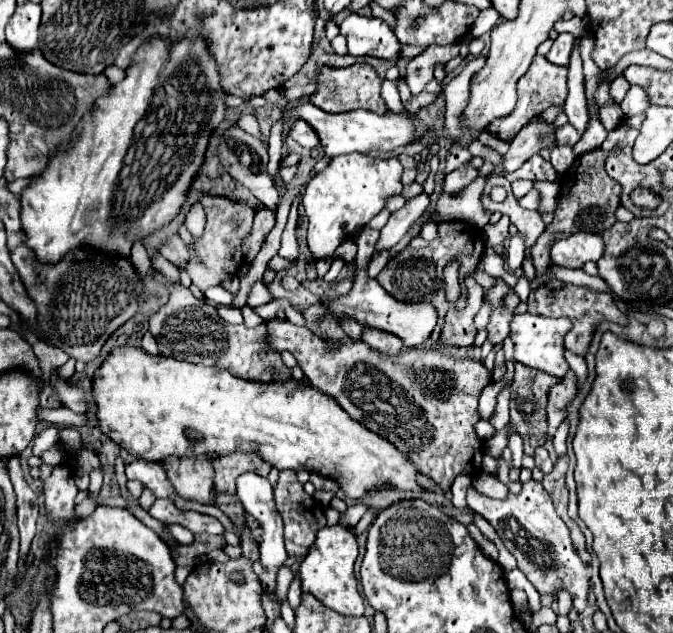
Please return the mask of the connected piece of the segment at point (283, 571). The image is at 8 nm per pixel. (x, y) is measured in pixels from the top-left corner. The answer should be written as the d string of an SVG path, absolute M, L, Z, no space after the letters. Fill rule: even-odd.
M280 568L280 572L278 572L278 576L276 576L276 598L280 600L280 602L284 602L286 600L286 594L288 594L288 586L292 584L292 580L294 580L294 574L290 572L290 568Z

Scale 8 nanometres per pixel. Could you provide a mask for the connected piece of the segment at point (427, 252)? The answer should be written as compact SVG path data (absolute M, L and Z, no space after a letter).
M440 222L438 236L432 242L422 238L410 240L376 276L376 282L398 302L404 304L432 304L438 310L438 324L442 324L450 302L444 294L444 268L450 262L460 264L460 272L474 272L484 248L484 232L468 222Z

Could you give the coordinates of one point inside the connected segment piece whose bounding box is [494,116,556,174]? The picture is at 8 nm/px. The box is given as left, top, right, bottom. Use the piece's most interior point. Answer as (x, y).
(537, 135)

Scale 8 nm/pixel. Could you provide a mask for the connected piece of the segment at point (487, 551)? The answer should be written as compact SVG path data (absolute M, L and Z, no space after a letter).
M466 524L466 528L468 528L468 532L470 532L470 536L476 540L476 544L478 544L480 550L482 550L483 554L490 558L491 560L496 561L499 556L499 552L495 545L486 539L482 532L474 526L474 524Z

